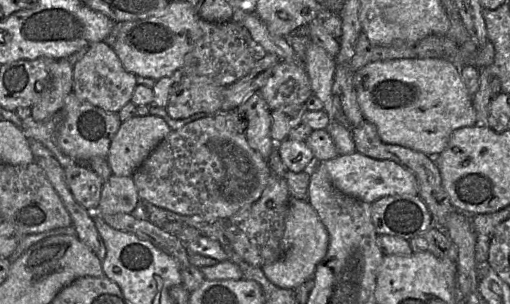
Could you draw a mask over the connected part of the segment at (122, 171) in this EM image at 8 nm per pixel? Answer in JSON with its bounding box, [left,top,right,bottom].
[106,115,170,177]

